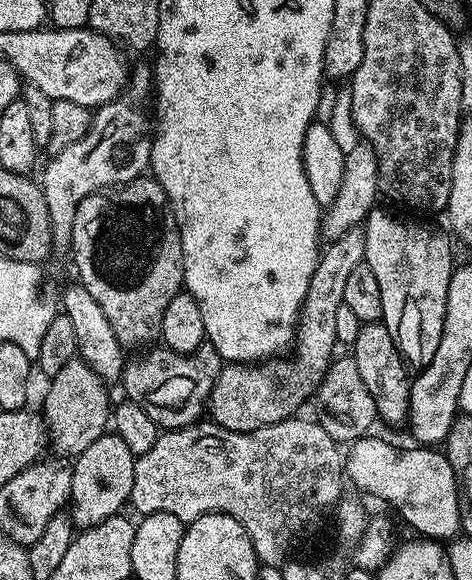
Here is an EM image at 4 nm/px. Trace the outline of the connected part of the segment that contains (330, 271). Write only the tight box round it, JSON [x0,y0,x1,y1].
[206,226,366,433]

